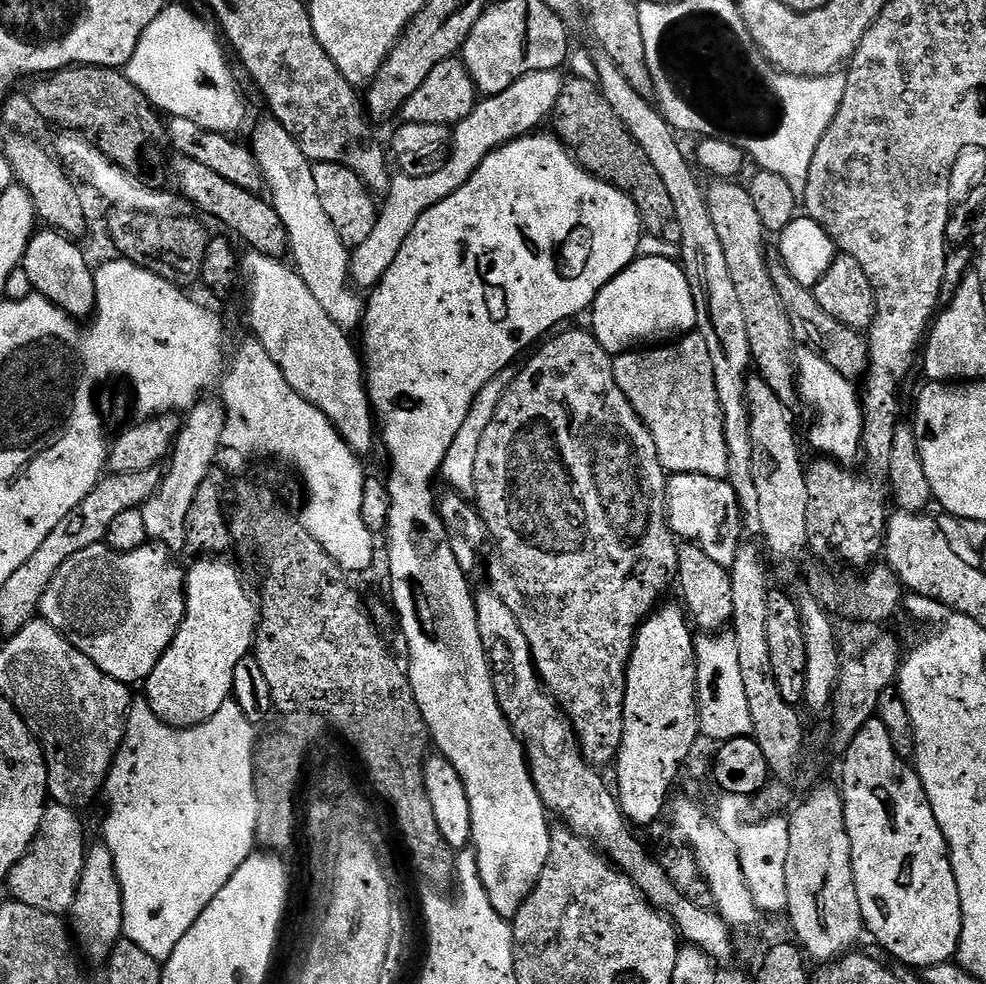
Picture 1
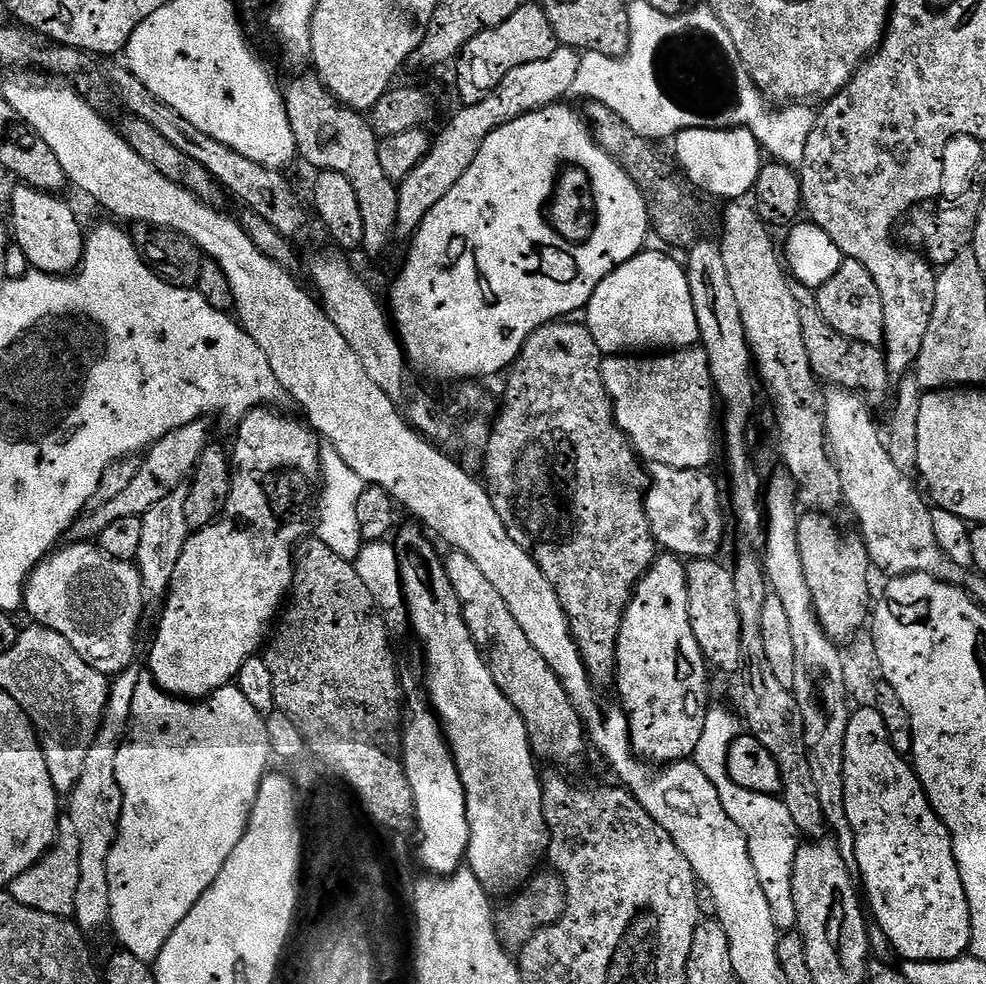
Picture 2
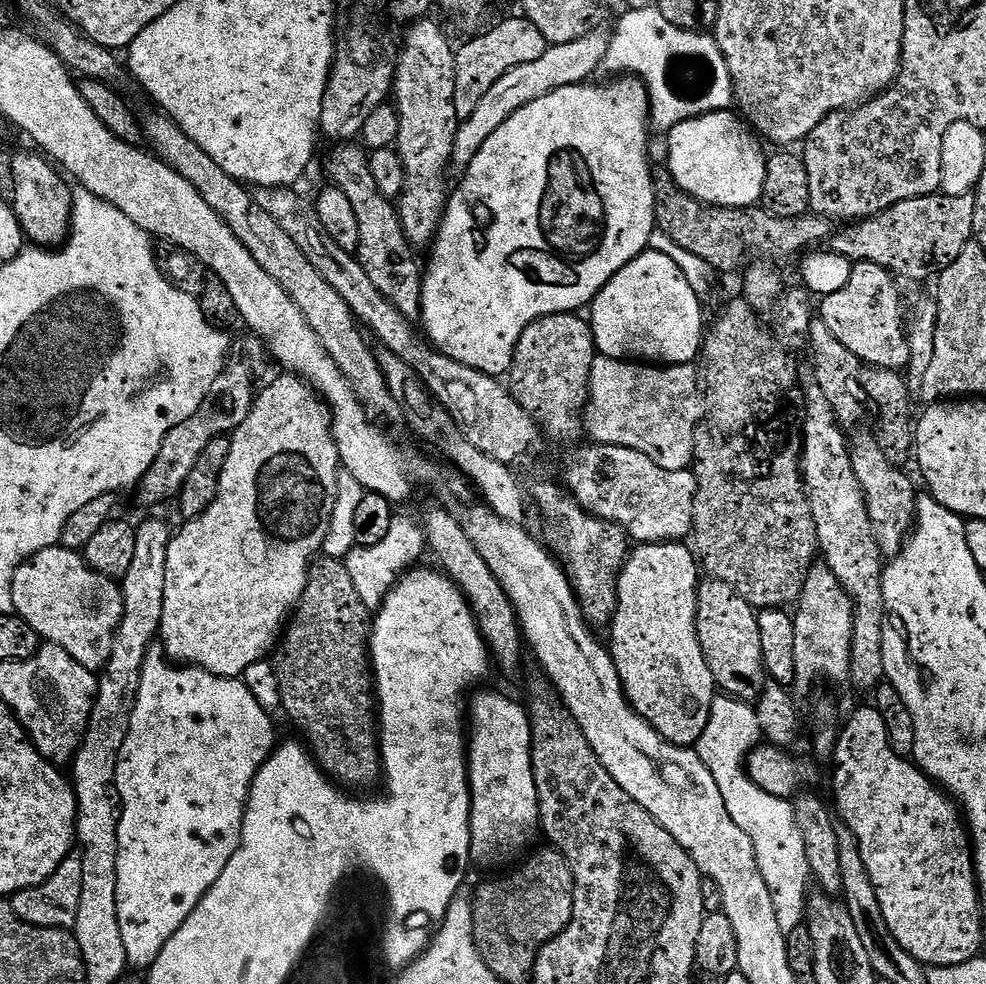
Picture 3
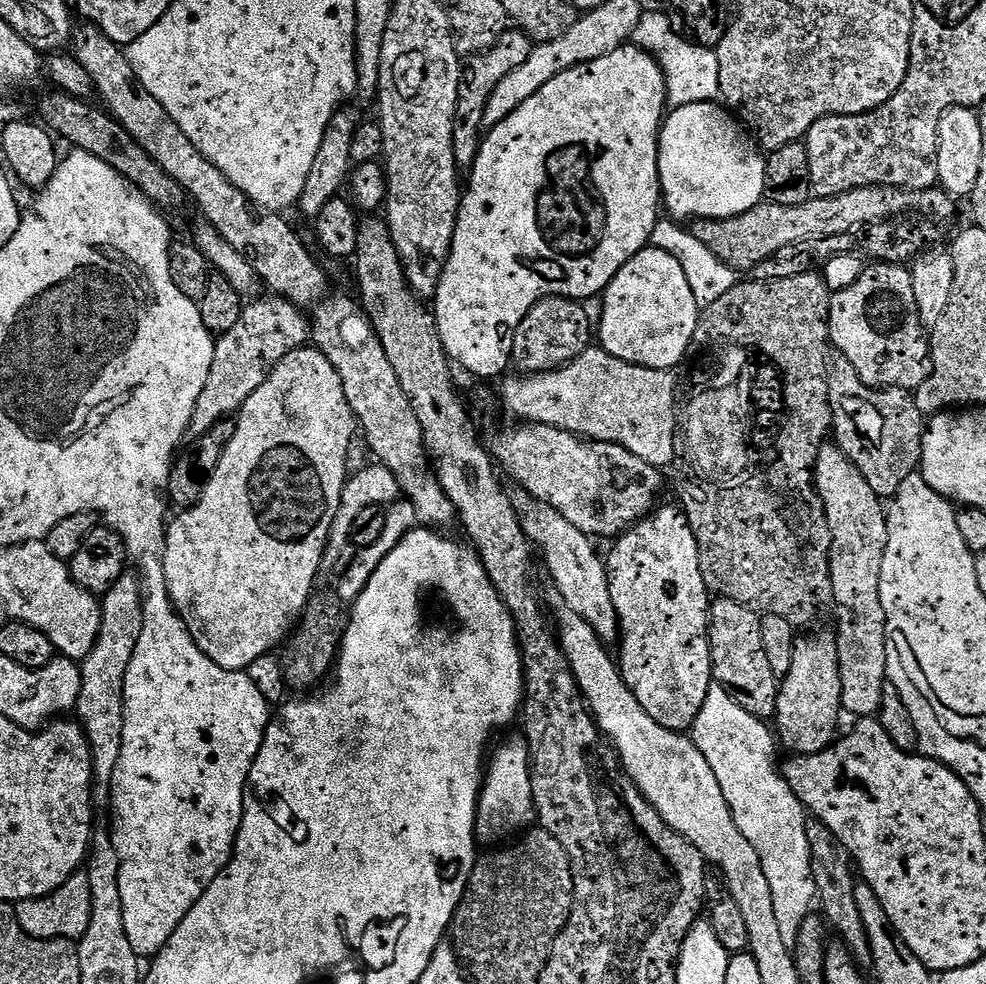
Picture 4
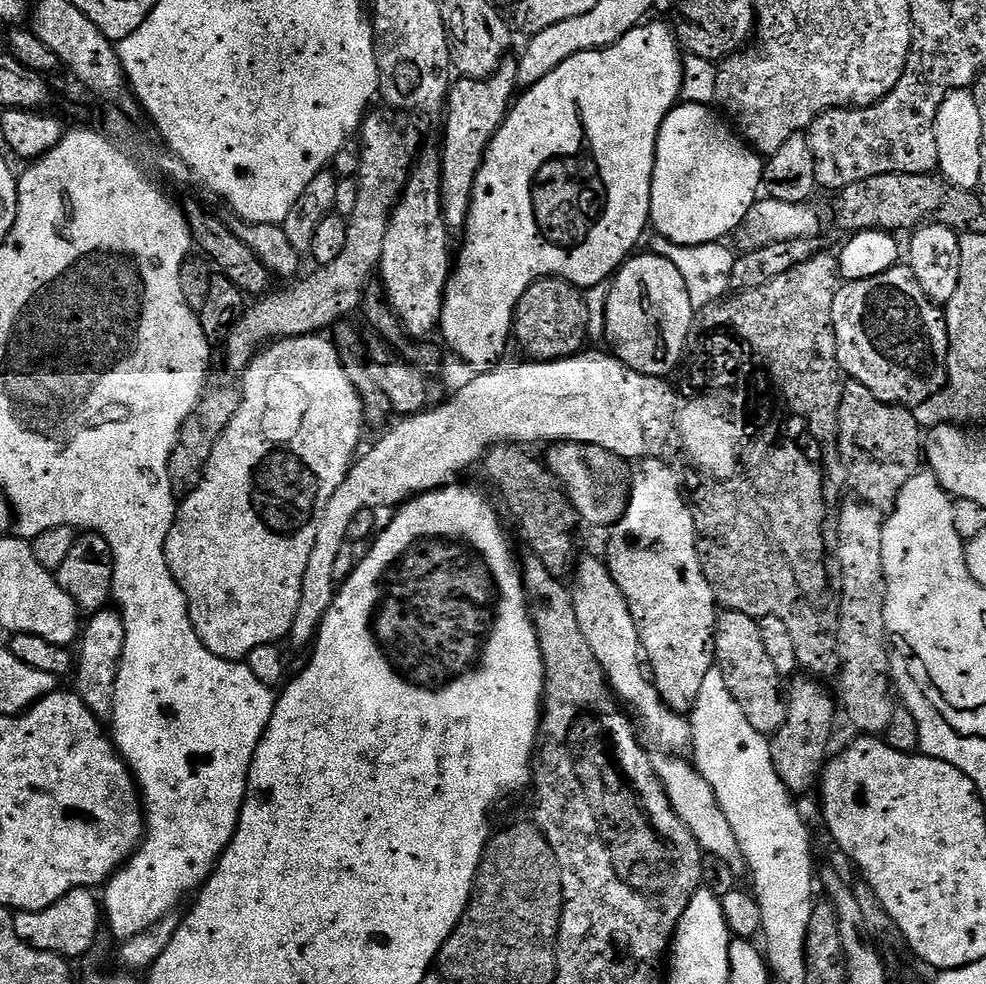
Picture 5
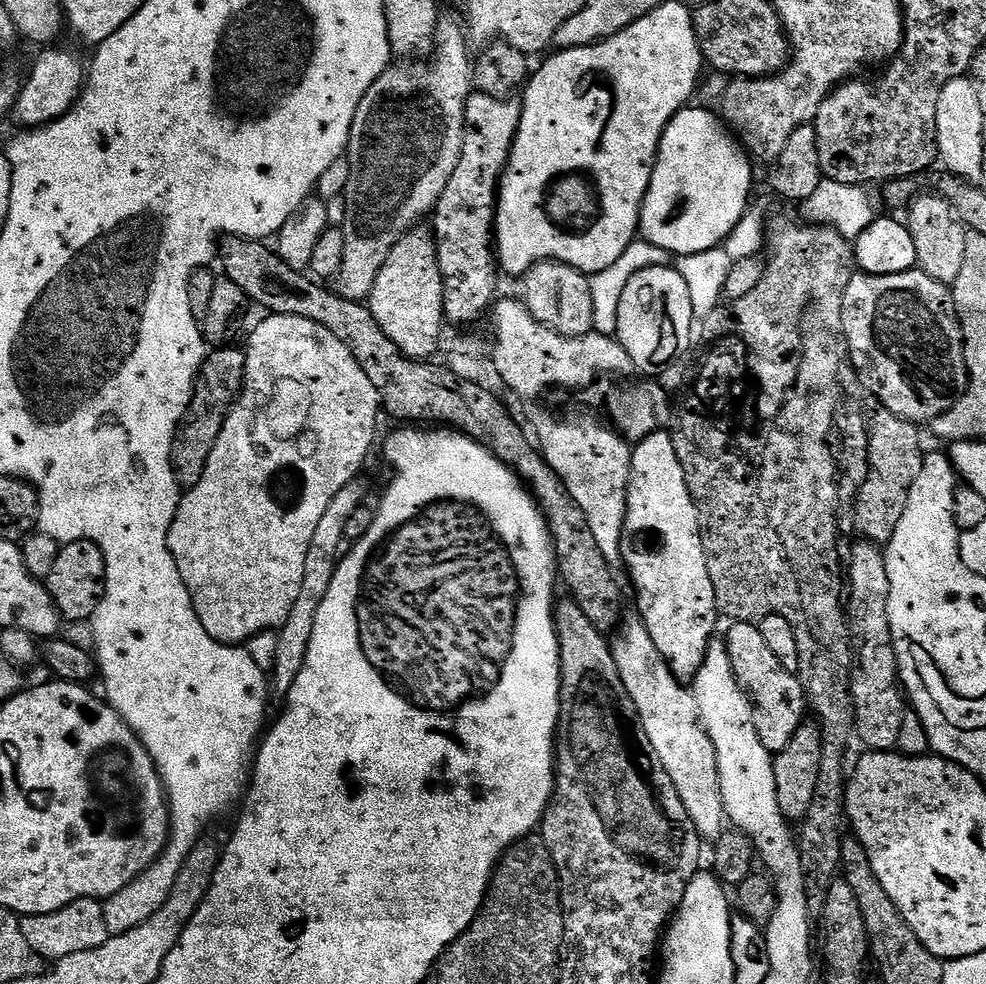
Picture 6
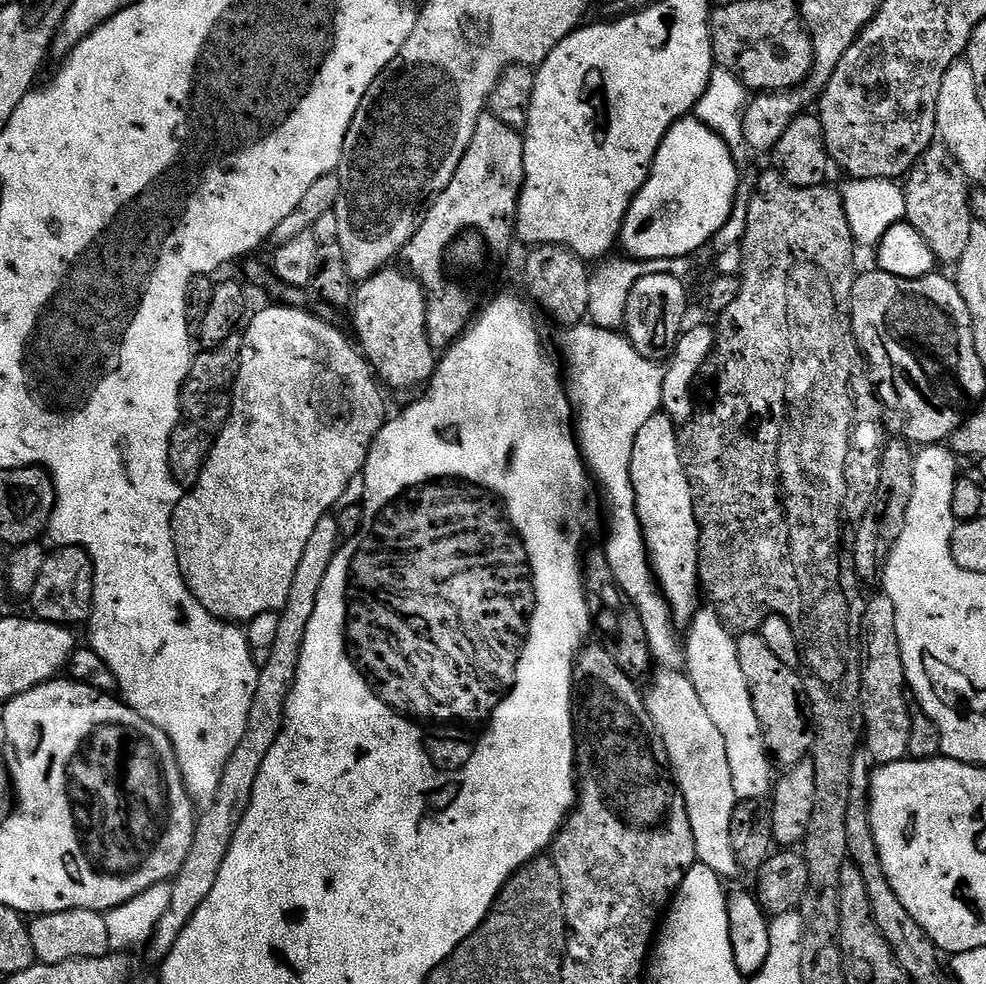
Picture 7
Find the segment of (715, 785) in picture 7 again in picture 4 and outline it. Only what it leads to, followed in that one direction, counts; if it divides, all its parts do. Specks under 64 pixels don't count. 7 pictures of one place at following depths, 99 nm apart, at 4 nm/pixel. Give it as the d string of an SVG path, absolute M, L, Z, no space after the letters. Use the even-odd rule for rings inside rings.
M517 491L512 504L520 519L520 525L529 541L544 555L544 564L552 575L554 591L564 599L566 606L578 614L605 642L615 641L620 634L620 619L614 610L614 598L610 598L608 570L603 555L596 553L593 537L582 534L574 522L566 522L554 506L544 500L535 500L529 492Z

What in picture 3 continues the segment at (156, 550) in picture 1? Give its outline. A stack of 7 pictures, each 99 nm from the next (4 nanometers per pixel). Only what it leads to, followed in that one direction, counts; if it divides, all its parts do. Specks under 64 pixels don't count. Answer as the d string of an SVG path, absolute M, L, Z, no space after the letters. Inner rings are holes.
M57 546L34 554L29 560L22 562L22 566L18 566L12 593L15 615L21 616L39 634L41 641L62 646L62 650L66 650L70 658L74 658L91 672L99 673L108 665L108 659L112 657L114 650L116 631L124 613L124 589L117 581L94 571L80 552Z

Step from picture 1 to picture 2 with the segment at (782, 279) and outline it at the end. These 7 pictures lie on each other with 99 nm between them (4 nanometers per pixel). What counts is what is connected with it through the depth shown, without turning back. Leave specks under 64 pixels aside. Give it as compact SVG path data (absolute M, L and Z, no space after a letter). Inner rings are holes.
M793 283L792 293L794 302L798 302L800 307L802 338L806 338L806 354L810 354L810 366L814 370L816 379L825 385L855 392L857 396L863 396L869 402L882 399L887 392L889 395L890 377L883 351L875 344L854 342L850 338L838 334L838 330L831 328L826 322L826 318L822 318L822 314L818 310L813 289Z

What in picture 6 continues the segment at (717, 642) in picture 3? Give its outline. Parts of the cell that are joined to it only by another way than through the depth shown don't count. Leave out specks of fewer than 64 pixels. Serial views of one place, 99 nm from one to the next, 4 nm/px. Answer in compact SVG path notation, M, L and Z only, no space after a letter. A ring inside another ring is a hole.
M736 622L731 627L728 636L726 635L730 666L734 670L738 686L744 691L748 704L752 707L754 730L768 752L775 754L786 750L790 738L806 718L806 697L804 687L800 685L800 677L797 673L786 670L786 666L782 666L782 662L774 658L770 646L762 638L762 630L755 623Z

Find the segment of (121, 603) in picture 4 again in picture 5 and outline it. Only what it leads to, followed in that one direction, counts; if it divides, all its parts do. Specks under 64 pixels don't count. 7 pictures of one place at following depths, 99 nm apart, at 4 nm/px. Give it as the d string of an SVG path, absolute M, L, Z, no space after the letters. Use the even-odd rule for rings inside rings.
M101 610L93 612L87 617L82 628L82 635L78 640L78 667L75 669L76 676L75 691L90 706L95 716L101 718L111 717L115 706L116 679L120 669L120 659L126 646L126 626L119 611Z

